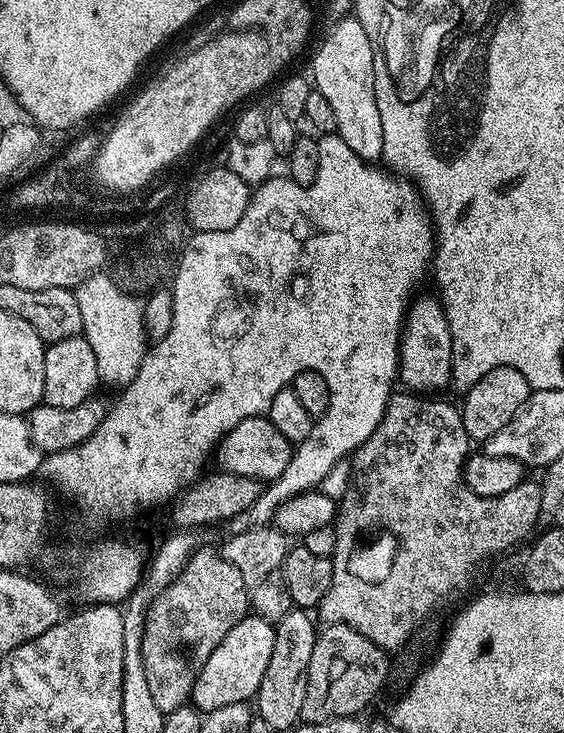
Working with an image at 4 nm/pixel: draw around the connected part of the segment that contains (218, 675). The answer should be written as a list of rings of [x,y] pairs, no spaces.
[[[249,614],[214,646],[214,654],[206,658],[206,666],[198,674],[194,682],[191,703],[207,714],[214,710],[222,710],[222,706],[234,706],[234,702],[248,702],[255,697],[258,686],[262,686],[262,674],[266,674],[266,666],[270,663],[270,654],[274,654],[273,621],[263,620],[260,616]]]

